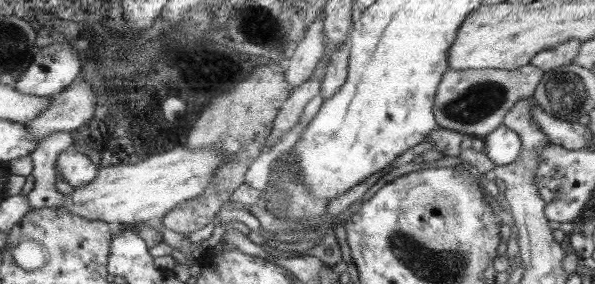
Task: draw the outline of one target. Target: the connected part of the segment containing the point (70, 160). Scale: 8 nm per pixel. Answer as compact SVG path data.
M73 147L58 156L56 168L73 188L87 185L97 177L98 165Z

